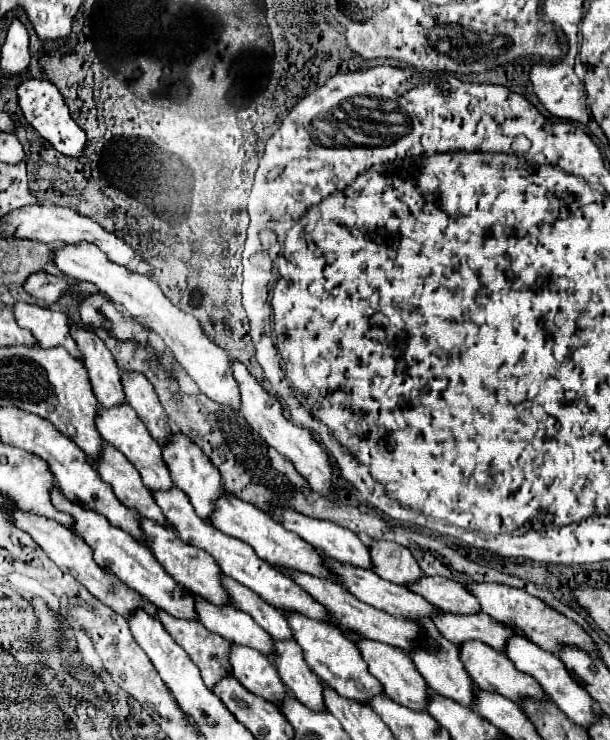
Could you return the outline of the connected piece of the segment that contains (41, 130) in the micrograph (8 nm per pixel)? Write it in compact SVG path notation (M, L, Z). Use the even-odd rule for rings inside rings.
M30 78L24 80L18 86L18 106L24 112L24 118L30 126L34 126L38 130L38 134L42 138L46 138L58 152L66 154L66 156L80 156L84 142L86 142L86 134L84 130L72 120L68 106L64 102L64 96L60 94L60 90L50 82L50 80L42 80L42 78Z

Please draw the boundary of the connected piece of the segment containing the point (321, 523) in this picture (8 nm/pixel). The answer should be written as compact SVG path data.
M272 510L270 512L274 518L282 518L282 526L286 530L292 530L296 532L302 540L306 540L308 544L314 544L316 548L322 550L324 556L336 560L336 562L342 562L342 564L350 564L350 566L356 566L356 568L366 568L366 570L372 570L372 558L370 558L370 548L354 534L350 532L348 528L342 528L334 522L328 522L328 520L316 520L316 518L308 518L308 516L302 516L298 512L290 512L290 510Z

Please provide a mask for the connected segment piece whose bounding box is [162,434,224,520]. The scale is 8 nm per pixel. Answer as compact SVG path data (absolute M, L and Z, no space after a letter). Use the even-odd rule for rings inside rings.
M182 434L172 436L172 442L162 448L162 456L170 468L174 486L188 494L188 498L200 518L210 520L210 516L216 510L216 506L214 506L216 500L224 494L224 482L222 482L218 468L214 468L214 464L206 458L206 454L196 444L190 444L190 440L186 440L186 436L182 436Z

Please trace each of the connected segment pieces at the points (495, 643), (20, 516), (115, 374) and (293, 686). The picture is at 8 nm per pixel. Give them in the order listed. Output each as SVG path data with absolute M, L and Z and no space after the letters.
M444 612L442 616L438 616L438 620L434 620L434 624L438 632L454 644L478 640L500 652L506 650L508 640L514 636L512 628L496 622L484 612L474 614L474 616L458 616L458 614Z
M8 506L12 510L12 518L16 522L18 528L26 530L38 546L42 546L42 550L50 556L50 560L62 570L72 574L82 586L86 586L98 600L102 600L106 606L110 606L114 612L118 612L120 616L124 616L126 620L130 620L130 616L134 616L134 612L144 610L150 616L158 618L158 608L154 604L150 604L144 596L140 596L138 592L134 592L132 588L126 588L126 584L122 584L122 580L118 580L112 572L106 572L106 568L98 568L98 564L94 564L94 556L90 552L90 548L86 548L84 540L80 540L74 532L70 532L70 528L58 524L56 520L44 518L44 516L30 516L28 512L22 512L14 506Z
M76 326L70 328L72 328L72 338L76 340L78 348L84 354L84 366L88 370L90 384L98 402L104 408L126 404L124 388L120 380L120 368L116 366L110 350L92 330L82 330Z
M290 640L288 644L276 642L274 662L276 662L282 682L294 694L296 700L300 700L306 708L310 708L314 712L326 710L324 686L318 680L318 676L304 662L302 648L294 640Z

